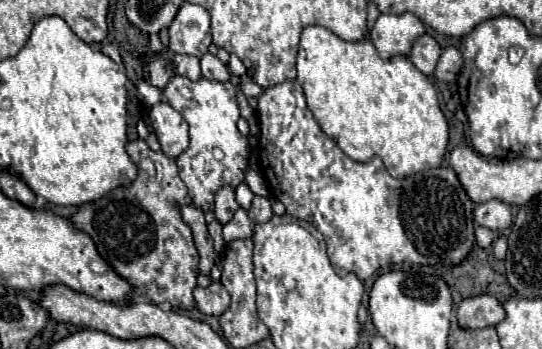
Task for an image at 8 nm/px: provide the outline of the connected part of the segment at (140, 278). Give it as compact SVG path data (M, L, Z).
M145 140L129 142L127 152L139 168L137 180L127 188L115 188L101 200L79 206L71 222L93 238L99 254L119 276L129 280L137 296L145 296L155 304L171 302L173 308L193 310L199 254L191 230L181 218L181 206L191 204L187 186L179 178L175 160L163 152L153 152Z

